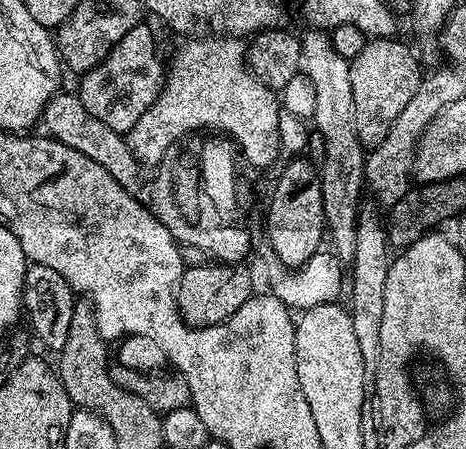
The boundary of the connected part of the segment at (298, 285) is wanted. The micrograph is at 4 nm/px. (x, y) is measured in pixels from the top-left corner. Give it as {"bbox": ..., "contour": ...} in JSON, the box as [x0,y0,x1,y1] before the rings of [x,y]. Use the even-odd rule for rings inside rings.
{"bbox":[247,239,346,311],"contour":[[[260,239],[256,245],[253,244],[254,257],[247,264],[250,273],[253,294],[272,295],[282,301],[289,310],[305,311],[314,305],[337,303],[341,298],[342,283],[346,281],[342,260],[330,249],[321,249],[313,252],[309,261],[301,268],[286,266],[276,251],[274,251],[269,240]]]}

